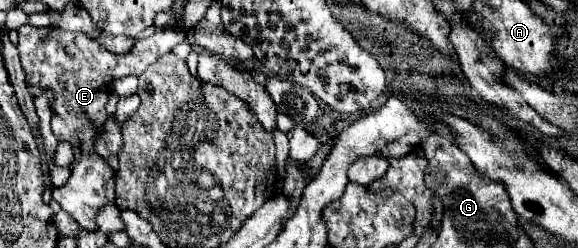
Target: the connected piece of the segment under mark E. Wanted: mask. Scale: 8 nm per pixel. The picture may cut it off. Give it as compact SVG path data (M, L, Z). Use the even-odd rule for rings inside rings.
M24 24L18 28L20 34L20 42L18 42L18 52L20 52L20 62L22 68L26 72L26 84L28 88L34 88L38 92L42 92L44 88L50 88L54 92L54 98L50 102L52 108L52 134L58 138L58 142L68 142L72 146L74 152L74 162L70 164L70 178L64 186L54 188L52 190L52 200L56 200L64 212L68 212L68 216L72 216L82 230L96 230L96 216L98 210L106 204L114 204L114 184L116 184L116 172L106 164L106 160L94 150L94 140L98 138L98 134L102 132L102 126L108 118L106 114L106 102L112 90L112 82L124 76L140 76L152 62L156 62L160 56L172 52L172 48L182 42L186 38L186 30L184 26L180 26L178 30L174 28L160 28L154 36L138 40L134 44L134 48L126 54L126 56L116 56L112 52L108 52L102 44L98 44L94 38L88 38L86 34L80 32L66 32L60 28L48 28L46 36L36 34L36 28L30 24Z

